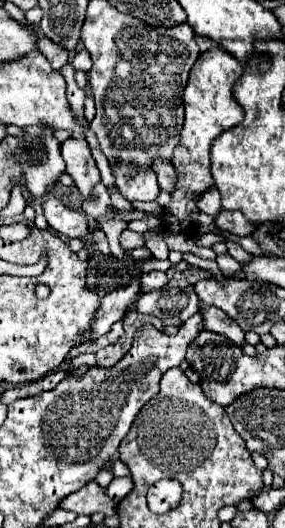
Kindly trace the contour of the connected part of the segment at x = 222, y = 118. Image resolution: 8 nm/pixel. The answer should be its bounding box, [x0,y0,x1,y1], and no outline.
[164,48,244,232]

